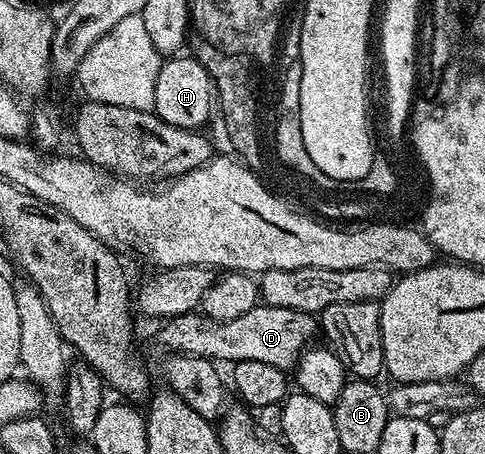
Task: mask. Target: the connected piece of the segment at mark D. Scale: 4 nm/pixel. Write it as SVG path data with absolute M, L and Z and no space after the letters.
M258 305L242 317L234 317L234 321L214 321L202 313L188 311L184 315L173 315L163 326L156 339L165 347L165 352L197 355L227 365L266 361L266 365L274 365L285 373L295 368L313 342L311 339L318 335L318 319L313 312L267 305Z

